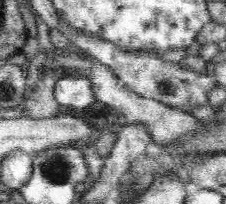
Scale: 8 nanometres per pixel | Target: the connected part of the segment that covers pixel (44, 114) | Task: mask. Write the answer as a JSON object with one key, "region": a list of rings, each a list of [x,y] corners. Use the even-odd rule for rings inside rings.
{"region":[[[44,69],[39,73],[40,79],[36,83],[35,92],[31,98],[23,104],[25,117],[33,119],[46,119],[63,114],[65,111],[54,97],[54,88],[60,73],[53,72],[51,69]]]}

